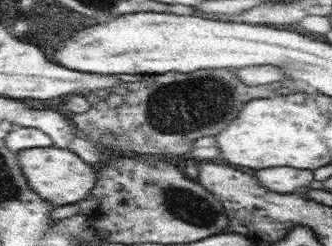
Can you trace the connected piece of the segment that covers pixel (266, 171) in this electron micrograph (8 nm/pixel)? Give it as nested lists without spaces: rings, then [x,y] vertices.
[[[271,166],[249,172],[259,179],[261,185],[279,193],[293,193],[297,187],[309,186],[313,181],[313,172],[289,166]]]

